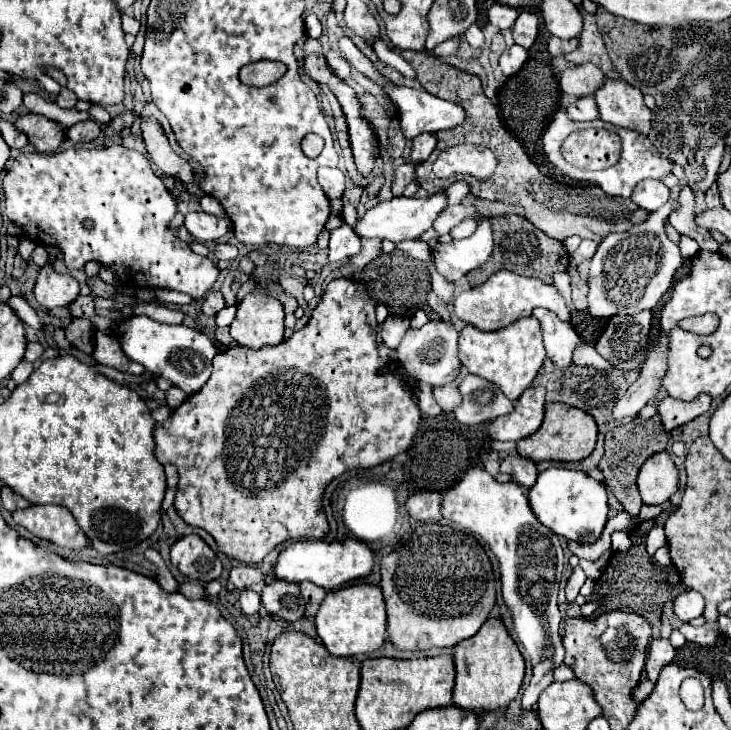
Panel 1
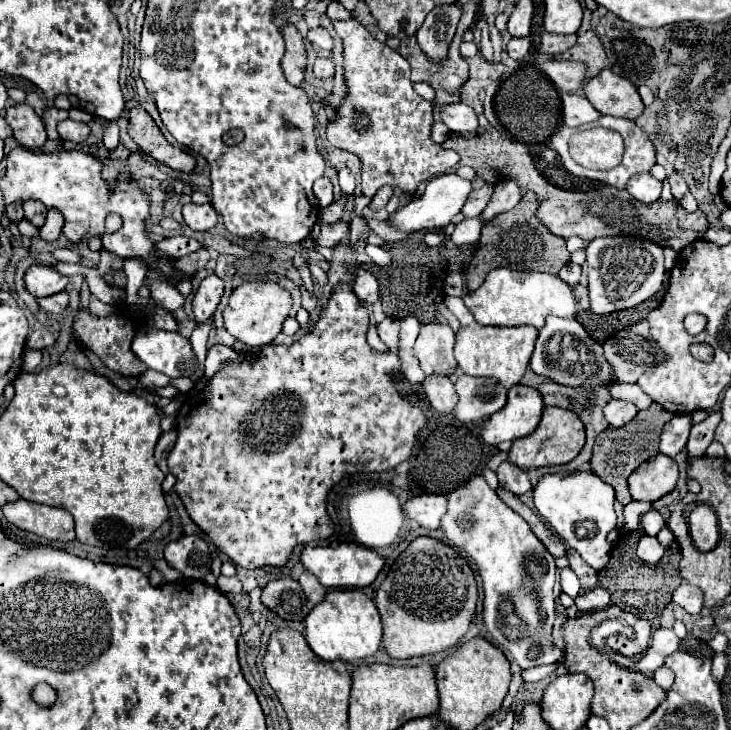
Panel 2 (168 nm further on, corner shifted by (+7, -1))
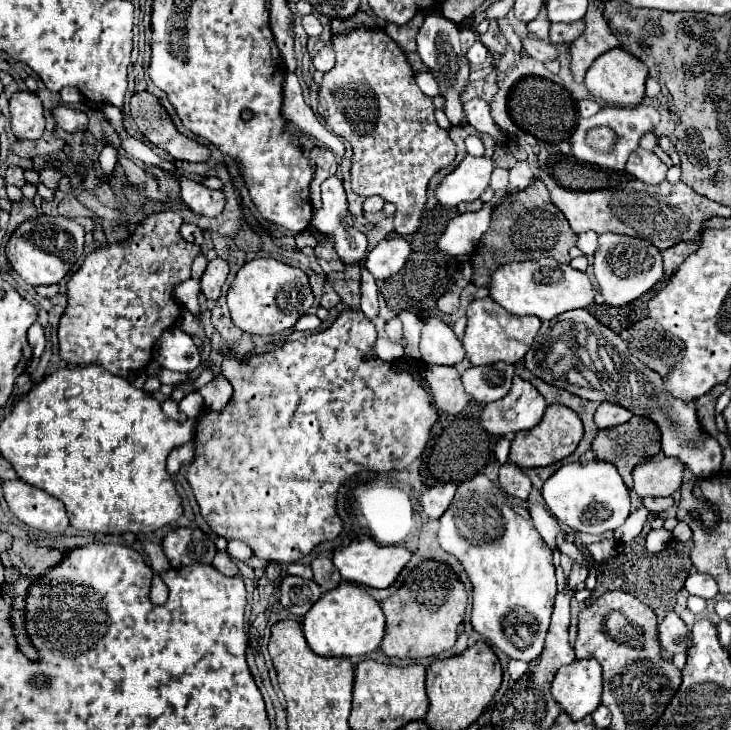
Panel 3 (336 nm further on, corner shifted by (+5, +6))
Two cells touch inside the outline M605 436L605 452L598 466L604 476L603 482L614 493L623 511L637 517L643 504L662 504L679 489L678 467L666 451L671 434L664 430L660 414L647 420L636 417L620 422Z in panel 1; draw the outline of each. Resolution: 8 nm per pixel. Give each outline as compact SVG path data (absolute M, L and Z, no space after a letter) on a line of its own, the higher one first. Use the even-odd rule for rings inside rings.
M660 414L652 418L633 418L626 422L618 423L617 427L609 430L604 440L604 456L598 464L604 476L603 482L614 493L623 507L623 511L637 517L643 505L642 497L637 488L637 475L642 464L658 452L666 451L671 434L664 430Z
M658 452L646 460L637 475L637 488L643 504L666 502L680 486L680 474L671 454Z

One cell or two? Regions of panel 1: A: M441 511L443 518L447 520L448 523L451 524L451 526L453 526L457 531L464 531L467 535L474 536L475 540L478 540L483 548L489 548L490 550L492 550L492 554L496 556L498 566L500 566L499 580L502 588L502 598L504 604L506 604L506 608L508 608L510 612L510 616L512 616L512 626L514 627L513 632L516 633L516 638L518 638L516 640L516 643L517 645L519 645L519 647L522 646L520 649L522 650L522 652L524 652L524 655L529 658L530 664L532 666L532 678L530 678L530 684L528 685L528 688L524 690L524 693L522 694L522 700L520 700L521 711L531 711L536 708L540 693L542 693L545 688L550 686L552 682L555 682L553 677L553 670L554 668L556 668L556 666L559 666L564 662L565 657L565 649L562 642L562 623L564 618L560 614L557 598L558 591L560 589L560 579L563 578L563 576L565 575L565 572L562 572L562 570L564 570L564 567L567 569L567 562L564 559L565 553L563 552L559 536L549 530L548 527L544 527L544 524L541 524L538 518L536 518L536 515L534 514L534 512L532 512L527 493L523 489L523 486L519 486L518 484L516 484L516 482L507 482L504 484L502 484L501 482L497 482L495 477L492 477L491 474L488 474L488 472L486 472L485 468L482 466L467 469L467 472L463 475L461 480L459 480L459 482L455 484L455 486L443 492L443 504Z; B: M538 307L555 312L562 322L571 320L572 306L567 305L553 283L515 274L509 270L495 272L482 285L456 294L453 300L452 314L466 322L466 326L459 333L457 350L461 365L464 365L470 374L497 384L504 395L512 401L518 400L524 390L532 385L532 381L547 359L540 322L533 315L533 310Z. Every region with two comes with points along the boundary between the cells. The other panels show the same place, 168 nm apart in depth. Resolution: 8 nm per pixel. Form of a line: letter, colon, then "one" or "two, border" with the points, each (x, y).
A: one
B: two, border (533, 315), (516, 319), (508, 325), (492, 331), (483, 331), (471, 323), (466, 323)

